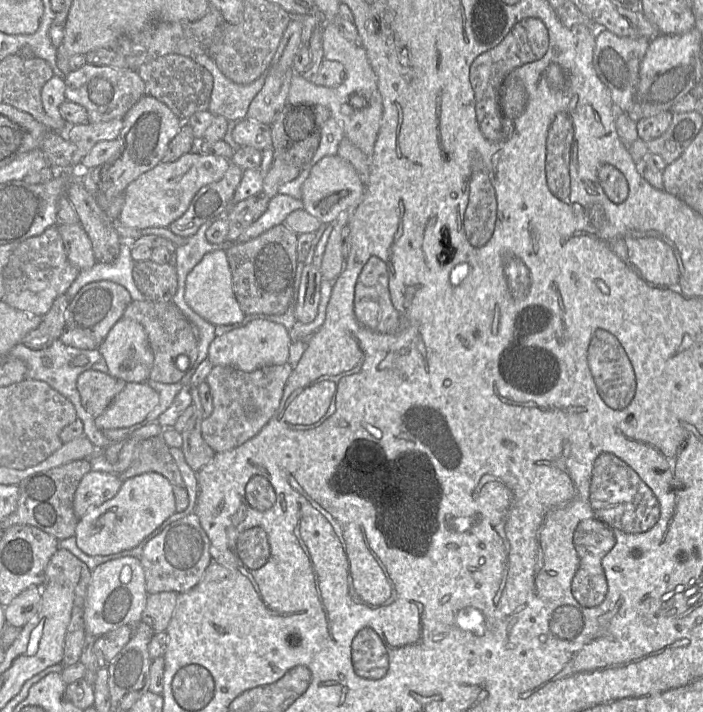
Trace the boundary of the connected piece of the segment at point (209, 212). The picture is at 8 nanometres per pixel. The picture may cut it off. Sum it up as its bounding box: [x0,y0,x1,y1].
[169,163,243,238]

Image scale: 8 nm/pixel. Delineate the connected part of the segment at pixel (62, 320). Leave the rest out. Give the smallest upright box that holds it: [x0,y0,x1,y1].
[22,294,70,350]

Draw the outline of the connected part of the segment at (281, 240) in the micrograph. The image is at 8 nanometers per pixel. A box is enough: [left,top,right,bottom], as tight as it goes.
[227,223,298,315]

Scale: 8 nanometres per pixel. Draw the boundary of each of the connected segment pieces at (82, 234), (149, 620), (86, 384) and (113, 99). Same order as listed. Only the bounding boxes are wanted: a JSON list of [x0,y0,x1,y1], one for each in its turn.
[[57,223,97,271],[141,591,178,633],[77,369,127,417],[65,63,145,123]]

